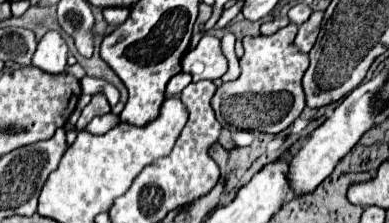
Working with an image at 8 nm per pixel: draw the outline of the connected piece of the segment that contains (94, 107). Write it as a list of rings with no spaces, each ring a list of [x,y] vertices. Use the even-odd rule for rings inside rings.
[[[104,93],[92,95],[92,101],[82,109],[80,119],[78,119],[78,123],[76,123],[78,131],[82,131],[96,115],[104,115],[104,113],[108,113],[108,111],[110,111],[110,103],[108,103],[108,99],[104,97]]]

